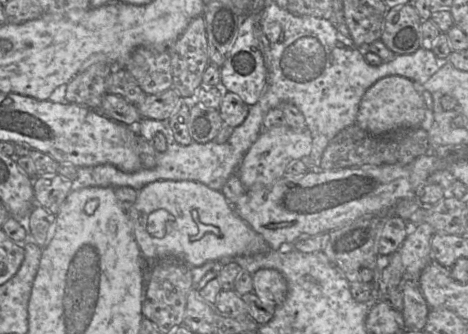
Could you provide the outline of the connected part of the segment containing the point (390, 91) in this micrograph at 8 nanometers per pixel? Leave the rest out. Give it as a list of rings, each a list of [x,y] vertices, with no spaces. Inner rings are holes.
[[[396,75],[386,76],[374,83],[362,97],[356,124],[368,133],[380,136],[428,124],[428,110],[411,80]]]

